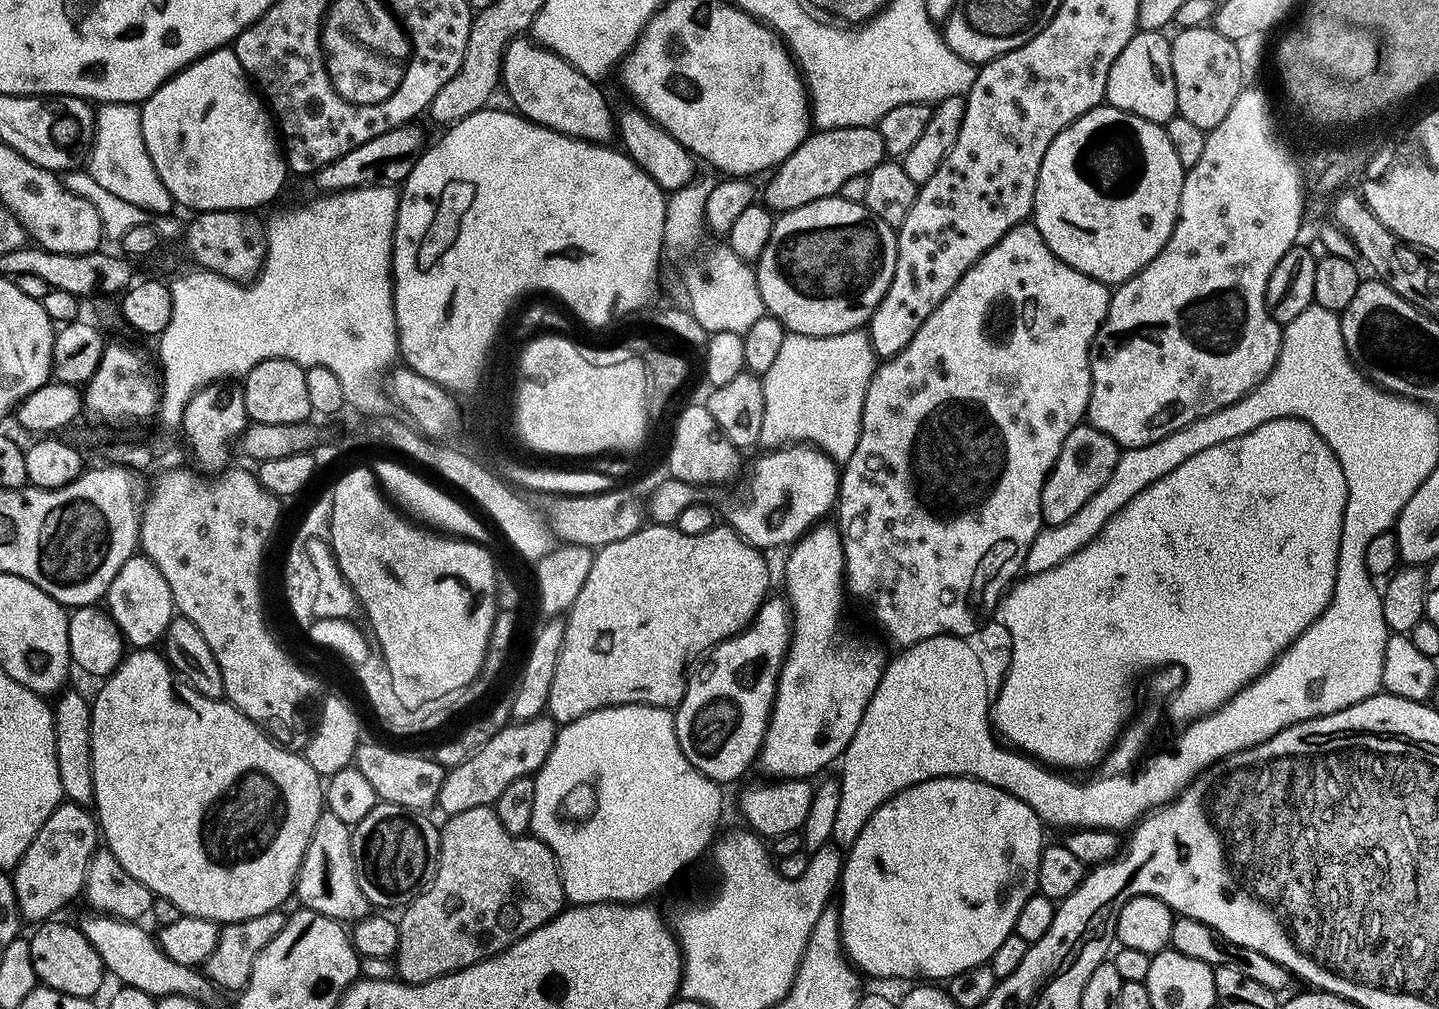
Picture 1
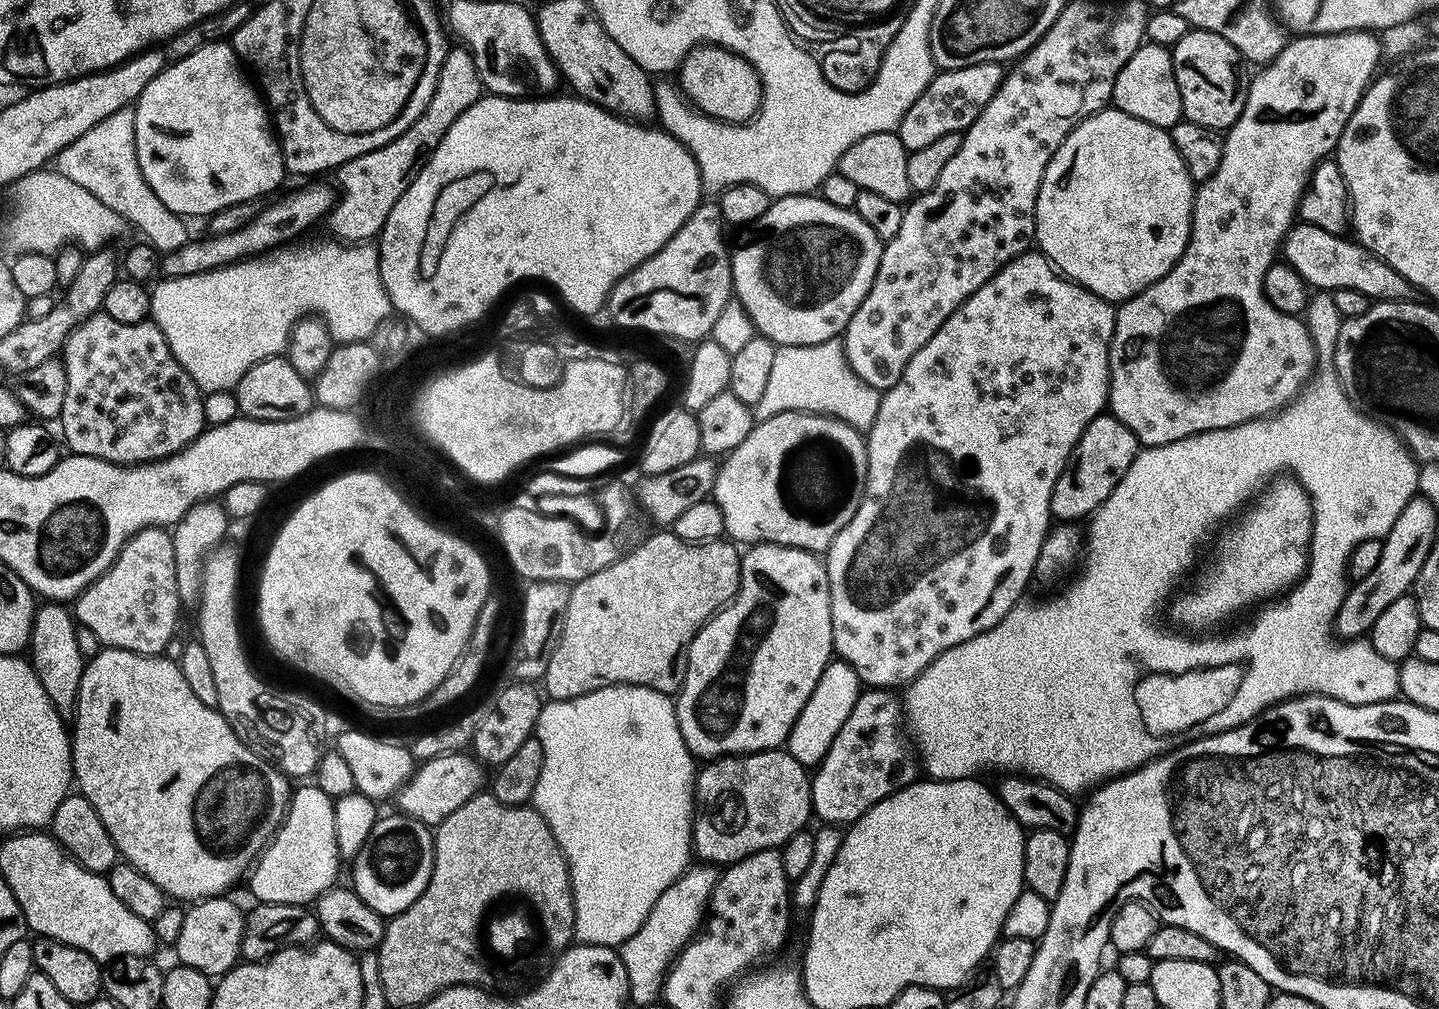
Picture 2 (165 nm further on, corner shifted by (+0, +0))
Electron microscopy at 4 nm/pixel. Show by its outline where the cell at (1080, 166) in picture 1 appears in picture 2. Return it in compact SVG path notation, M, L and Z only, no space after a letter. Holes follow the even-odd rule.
M1105 110L1089 116L1083 120L1080 127L1065 140L1060 151L1052 157L1046 166L1044 177L1038 190L1036 199L1036 234L1034 244L1043 252L1053 265L1073 284L1081 284L1086 290L1090 290L1095 296L1101 296L1109 302L1123 302L1131 300L1133 296L1144 292L1154 282L1158 282L1170 269L1182 258L1182 254L1188 245L1188 239L1192 233L1192 214L1194 211L1194 181L1184 165L1184 159L1178 154L1171 135L1165 129L1142 122L1138 118L1128 116L1119 110ZM1088 164L1100 164L1100 168L1088 168Z

